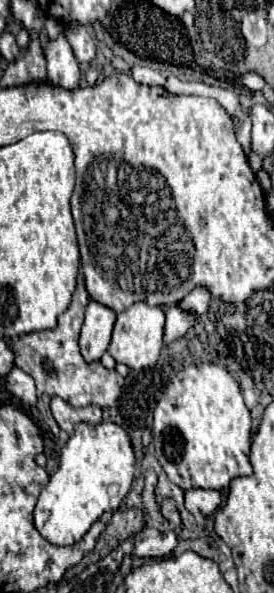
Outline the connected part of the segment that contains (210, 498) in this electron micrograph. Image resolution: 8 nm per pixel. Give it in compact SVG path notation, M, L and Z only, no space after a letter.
M202 488L186 490L184 498L186 498L186 510L192 512L192 514L202 514L202 516L212 514L222 502L220 492L216 492L216 490L202 490Z

